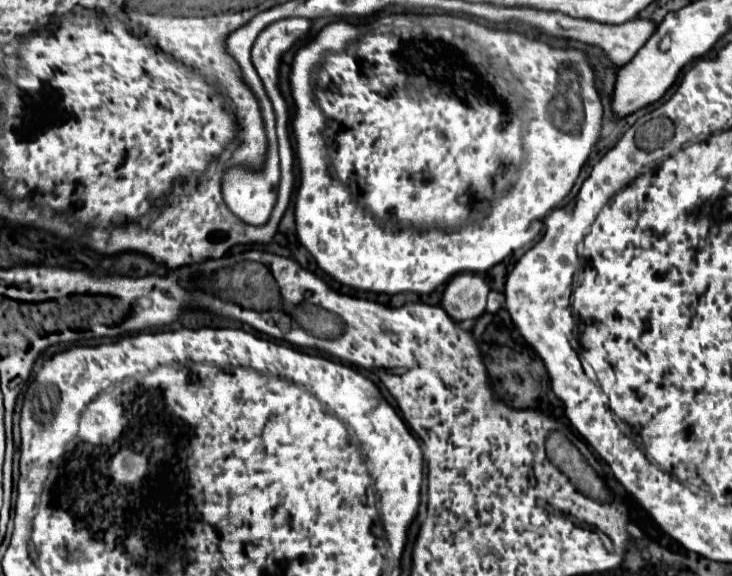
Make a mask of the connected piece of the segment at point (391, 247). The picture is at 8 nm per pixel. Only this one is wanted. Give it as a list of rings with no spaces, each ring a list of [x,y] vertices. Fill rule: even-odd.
[[[341,19],[337,22],[330,23],[328,27],[324,27],[310,43],[306,43],[298,53],[296,53],[296,57],[294,57],[294,63],[292,63],[292,75],[290,75],[290,85],[292,85],[292,97],[294,97],[294,105],[296,105],[296,115],[294,115],[294,123],[292,123],[292,127],[294,127],[294,137],[296,137],[296,151],[298,151],[298,161],[300,161],[300,187],[298,187],[298,191],[296,191],[296,231],[298,231],[298,239],[300,239],[300,243],[310,251],[310,255],[316,259],[316,263],[320,265],[320,269],[326,273],[326,275],[330,275],[334,281],[338,281],[340,285],[346,285],[346,287],[350,287],[350,289],[356,289],[356,291],[376,291],[376,293],[384,293],[386,291],[386,283],[384,281],[410,281],[410,291],[414,291],[414,293],[430,293],[430,291],[434,291],[438,285],[442,285],[448,277],[452,277],[452,275],[458,275],[458,273],[462,273],[462,271],[466,271],[466,273],[480,273],[480,271],[488,271],[488,269],[492,269],[496,263],[500,263],[504,257],[508,257],[512,251],[516,251],[516,249],[520,249],[520,247],[524,247],[526,243],[530,243],[538,233],[540,233],[540,229],[542,229],[542,223],[544,223],[544,217],[548,215],[548,211],[557,207],[570,193],[572,189],[572,185],[574,185],[574,181],[576,181],[576,177],[578,177],[578,173],[580,173],[580,169],[582,169],[582,165],[586,163],[586,159],[588,159],[588,155],[590,155],[590,151],[592,151],[592,145],[598,141],[598,137],[600,137],[600,127],[602,127],[602,103],[600,103],[600,97],[598,97],[598,91],[596,91],[596,87],[594,87],[594,69],[592,69],[592,65],[586,61],[586,57],[580,53],[580,51],[576,51],[576,49],[556,49],[556,47],[548,47],[546,43],[542,43],[542,41],[536,41],[536,39],[528,39],[528,37],[524,37],[524,35],[520,35],[520,33],[514,33],[514,31],[494,31],[494,29],[486,29],[486,27],[482,27],[482,25],[476,25],[476,23],[472,23],[472,21],[464,21],[462,19],[462,25],[460,25],[460,29],[464,31],[464,37],[462,35],[458,35],[454,29],[450,29],[450,27],[434,27],[434,25],[418,25],[418,27],[414,27],[412,29],[412,33],[410,35],[396,35],[396,33],[392,33],[392,35],[382,35],[382,33],[366,33],[366,35],[362,35],[360,37],[360,24],[353,24],[344,19]],[[488,57],[492,59],[492,63],[496,63],[496,65],[500,65],[500,67],[506,67],[506,69],[510,69],[512,73],[514,73],[514,77],[522,83],[522,89],[524,89],[524,97],[530,101],[530,109],[532,109],[532,119],[530,119],[530,123],[528,123],[528,127],[526,127],[526,131],[524,131],[524,135],[522,135],[522,129],[520,129],[520,121],[518,119],[514,119],[514,109],[512,109],[512,105],[510,105],[510,101],[512,101],[512,95],[510,95],[510,91],[508,89],[504,89],[500,83],[496,83],[494,81],[494,71],[492,71],[492,67],[490,65],[486,65],[486,61],[488,61]],[[314,75],[316,75],[316,89],[314,89],[314,93],[316,93],[316,99],[312,97],[312,79],[314,79]],[[327,119],[334,119],[334,121],[340,121],[340,123],[348,123],[348,127],[340,127],[340,131],[336,133],[336,137],[334,137],[334,151],[330,151],[330,159],[328,159],[327,150],[325,147],[326,139],[323,136],[323,131],[327,128]],[[330,161],[330,165],[332,165],[332,173],[334,175],[330,175],[327,172],[327,166]],[[512,181],[516,181],[510,189],[508,189],[508,193],[504,195],[504,197],[500,197],[500,199],[496,199],[496,201],[492,201],[492,213],[484,219],[484,221],[472,221],[472,223],[464,223],[464,221],[468,221],[470,219],[470,207],[468,207],[468,203],[470,203],[470,195],[472,193],[478,193],[480,189],[484,189],[484,191],[496,191],[496,187],[500,185],[500,193],[504,191],[504,187],[506,185],[510,185]],[[345,185],[352,185],[352,191],[356,191],[358,193],[358,200],[354,198],[349,198],[351,196],[351,191]],[[368,211],[394,211],[394,217],[404,225],[404,227],[440,227],[440,229],[450,229],[450,227],[456,227],[458,223],[464,223],[464,229],[456,229],[456,231],[438,231],[438,229],[432,229],[432,231],[426,231],[426,233],[420,233],[418,229],[404,229],[404,231],[400,231],[400,229],[390,229],[390,227],[384,227],[380,221],[376,221]],[[500,219],[504,219],[506,223],[504,225],[498,225],[498,221]]]

